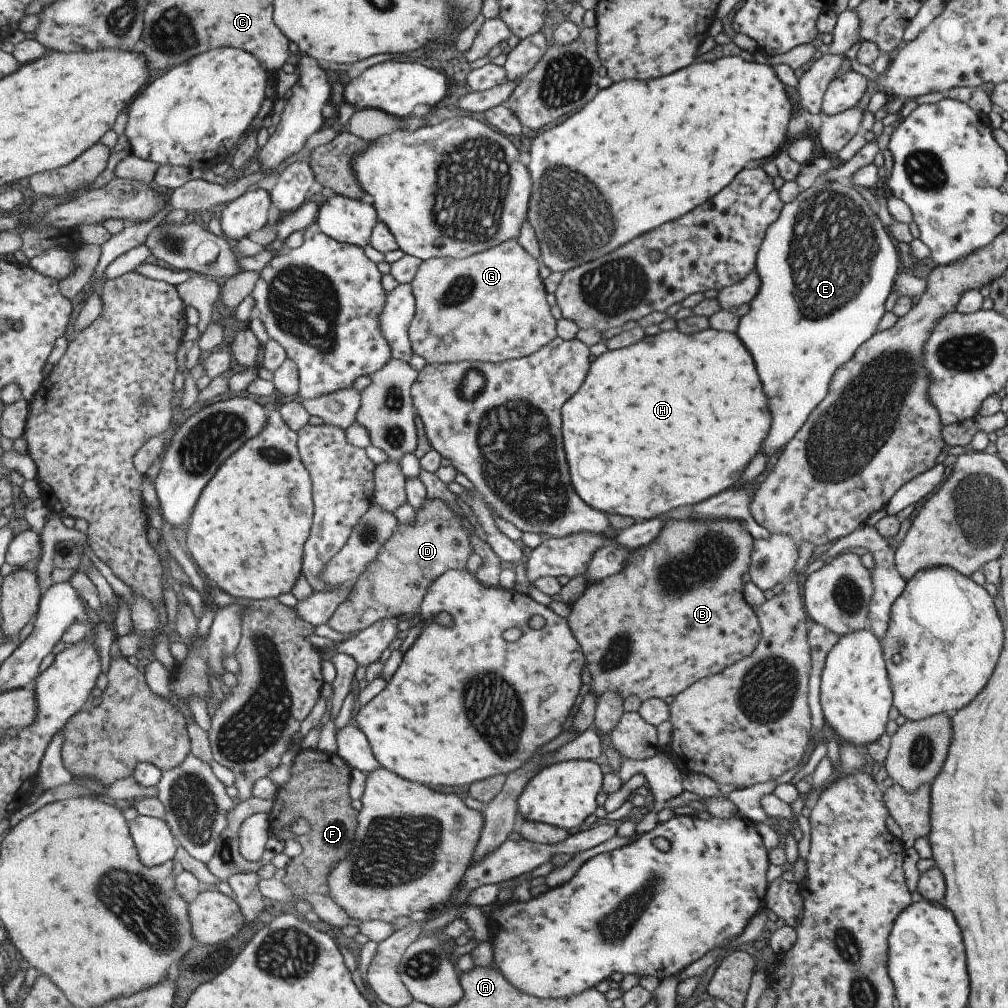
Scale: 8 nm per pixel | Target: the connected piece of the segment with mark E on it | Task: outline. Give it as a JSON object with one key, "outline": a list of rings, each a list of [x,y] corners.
{"outline":[[[827,181],[822,184],[814,182],[800,194],[797,193],[797,196],[791,202],[784,204],[779,216],[766,228],[754,262],[754,271],[759,279],[759,288],[755,296],[748,302],[749,310],[743,316],[738,317],[735,332],[743,346],[749,351],[762,384],[762,389],[768,398],[768,409],[772,421],[759,450],[764,455],[769,457],[801,428],[809,413],[819,404],[822,398],[825,398],[827,386],[835,370],[844,362],[847,362],[853,356],[857,347],[874,333],[877,322],[885,312],[883,304],[885,304],[889,292],[892,291],[893,279],[902,269],[898,258],[895,242],[886,228],[881,225],[877,215],[872,212],[865,200],[861,198],[861,195],[845,181]]]}

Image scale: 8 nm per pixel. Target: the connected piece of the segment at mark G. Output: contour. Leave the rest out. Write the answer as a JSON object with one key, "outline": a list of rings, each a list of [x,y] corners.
{"outline":[[[509,240],[503,242],[501,246],[495,246],[485,252],[475,254],[472,257],[456,259],[453,257],[435,257],[423,261],[415,280],[412,282],[413,292],[416,295],[416,317],[410,328],[410,338],[412,339],[412,347],[414,354],[422,356],[428,363],[458,363],[463,361],[483,361],[491,364],[499,364],[507,360],[520,359],[527,357],[541,350],[550,342],[558,337],[558,320],[551,314],[551,306],[547,302],[547,288],[543,278],[541,278],[541,258],[534,258],[527,250],[517,242],[517,240]]]}

